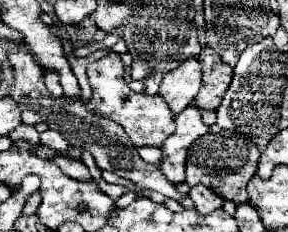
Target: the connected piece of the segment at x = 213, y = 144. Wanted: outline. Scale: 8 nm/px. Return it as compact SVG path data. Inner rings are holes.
M221 129L217 135L205 133L189 147L187 163L185 163L185 167L187 167L185 183L187 185L203 183L215 195L219 195L225 201L233 201L235 205L247 203L249 197L245 191L245 183L249 183L249 179L255 175L259 155L261 155L261 151L257 149L257 145L237 131ZM231 165L233 165L233 171L231 171Z

